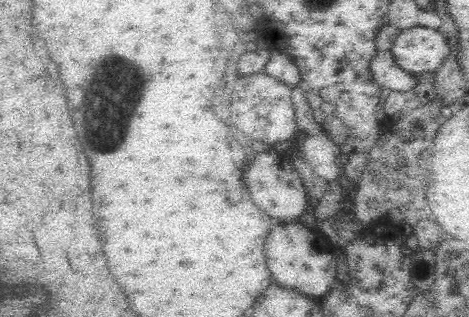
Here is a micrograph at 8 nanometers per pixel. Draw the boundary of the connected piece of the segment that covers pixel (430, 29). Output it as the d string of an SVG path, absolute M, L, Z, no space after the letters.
M434 22L403 29L392 41L390 51L402 70L426 79L450 53L451 35Z

